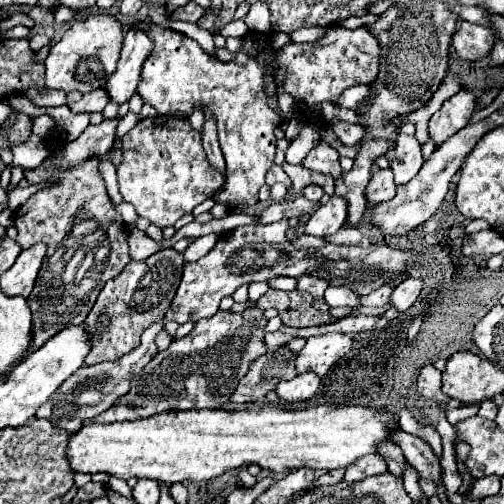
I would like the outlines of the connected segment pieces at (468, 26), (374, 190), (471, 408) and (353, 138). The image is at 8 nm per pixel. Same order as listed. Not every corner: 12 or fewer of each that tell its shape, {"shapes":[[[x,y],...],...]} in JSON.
{"shapes":[[[463,20],[451,44],[459,58],[473,62],[489,54],[489,28]],[[375,170],[365,198],[371,204],[395,196],[393,172]],[[467,404],[447,410],[451,424],[477,414],[479,404]],[[337,122],[333,132],[345,146],[363,138],[363,126]]]}

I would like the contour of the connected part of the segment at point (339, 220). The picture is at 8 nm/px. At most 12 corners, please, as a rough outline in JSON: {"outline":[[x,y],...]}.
{"outline":[[331,196],[305,224],[311,236],[331,236],[347,220],[347,200]]}

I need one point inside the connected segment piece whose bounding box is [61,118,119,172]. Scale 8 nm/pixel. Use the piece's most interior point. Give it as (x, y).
(96, 140)

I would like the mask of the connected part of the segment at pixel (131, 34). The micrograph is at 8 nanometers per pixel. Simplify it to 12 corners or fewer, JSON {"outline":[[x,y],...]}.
{"outline":[[137,28],[125,34],[117,70],[103,86],[121,106],[139,84],[153,42]]}

